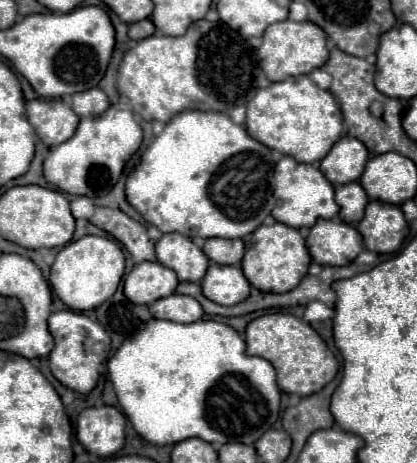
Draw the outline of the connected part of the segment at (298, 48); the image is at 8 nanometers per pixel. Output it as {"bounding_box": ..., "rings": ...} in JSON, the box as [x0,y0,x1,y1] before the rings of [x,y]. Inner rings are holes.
{"bounding_box":[257,20,327,82],"rings":[[[283,20],[277,24],[271,24],[265,34],[263,34],[263,44],[257,50],[257,60],[261,70],[271,82],[281,82],[287,80],[289,76],[301,76],[301,74],[311,74],[315,68],[321,68],[327,58],[327,36],[317,24],[313,22],[291,22]]]}

